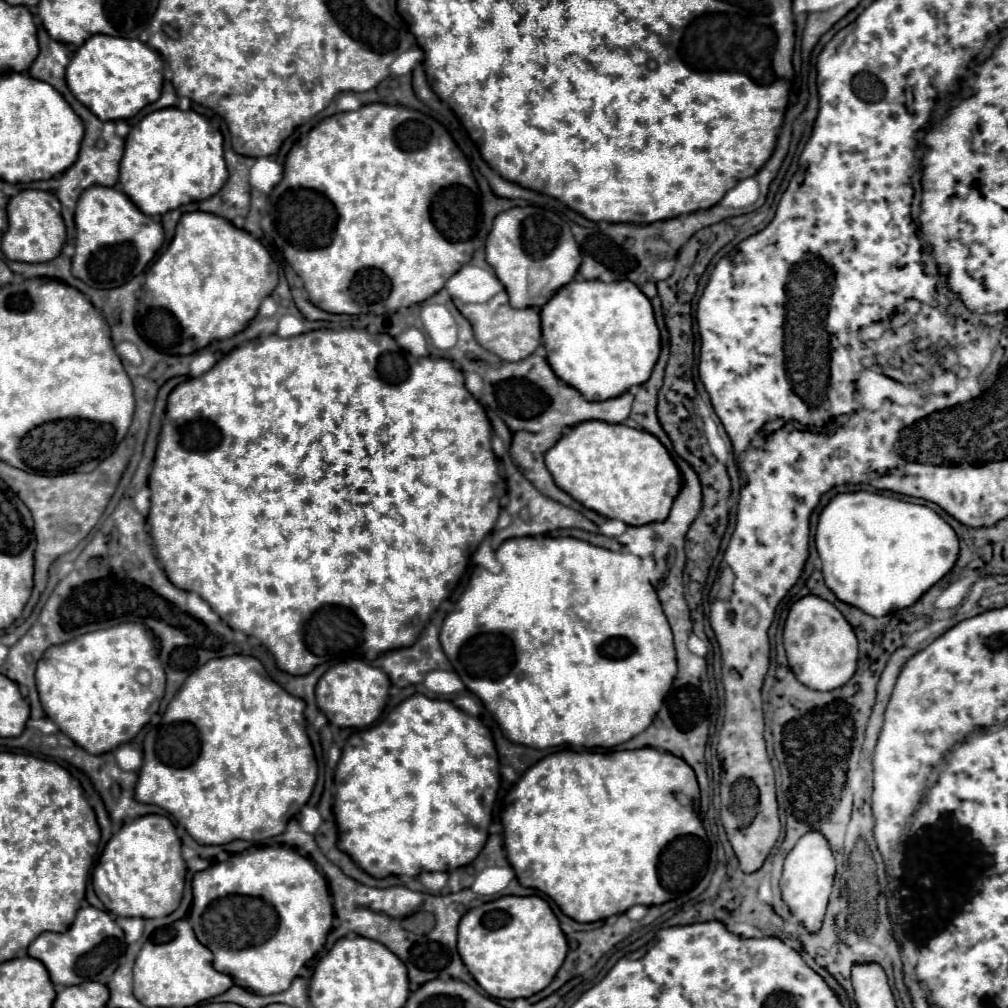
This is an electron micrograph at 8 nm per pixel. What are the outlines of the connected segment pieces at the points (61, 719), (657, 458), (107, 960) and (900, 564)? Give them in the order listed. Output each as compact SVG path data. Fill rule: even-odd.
M121 623L107 631L93 631L91 635L81 635L75 643L63 643L63 647L49 647L43 659L37 663L37 691L43 705L43 711L51 721L79 747L91 755L101 755L113 751L121 743L129 743L143 725L149 723L151 715L157 713L159 701L165 693L165 671L159 663L157 641L137 623ZM145 671L147 679L141 679L139 673Z
M603 421L571 427L545 455L545 465L557 487L583 507L627 525L663 521L681 489L681 475L669 451L647 431Z
M83 907L77 911L73 925L65 933L43 933L27 949L29 957L41 961L49 971L53 985L79 985L85 981L107 983L107 979L119 967L119 957L123 955L123 931L115 919L95 907Z
M871 491L839 493L819 513L815 545L823 563L825 585L839 601L859 607L871 617L885 617L891 611L911 607L929 587L933 587L955 565L959 541L955 531L929 507L899 501Z

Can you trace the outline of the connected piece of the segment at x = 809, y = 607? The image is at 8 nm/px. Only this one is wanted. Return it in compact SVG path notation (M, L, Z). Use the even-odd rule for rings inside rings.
M805 595L793 603L785 621L783 641L791 671L795 671L795 677L811 689L831 691L841 687L857 669L857 637L853 627L833 603L817 595Z

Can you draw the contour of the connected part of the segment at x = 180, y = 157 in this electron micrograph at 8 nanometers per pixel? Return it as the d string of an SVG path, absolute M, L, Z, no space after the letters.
M177 107L153 111L125 139L119 183L123 193L145 215L163 215L181 205L205 201L219 193L225 181L221 131L195 111L181 111Z

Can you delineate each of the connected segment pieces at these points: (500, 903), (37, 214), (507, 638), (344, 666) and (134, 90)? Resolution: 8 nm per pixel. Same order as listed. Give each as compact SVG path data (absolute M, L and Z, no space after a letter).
M499 897L467 911L459 923L457 949L481 989L495 999L531 997L557 975L567 941L549 903L533 897Z
M23 189L19 195L9 199L7 215L9 215L9 229L3 235L3 253L11 261L25 261L25 263L45 263L55 259L61 253L65 243L65 223L59 213L59 201L47 191Z
M519 537L507 539L495 551L495 559L503 565L499 575L489 573L483 567L475 567L465 593L455 603L455 609L445 617L441 629L441 645L451 661L455 673L461 677L463 667L463 683L471 693L475 693L489 713L497 719L503 735L519 745L527 745L533 749L547 749L557 745L571 745L571 747L603 747L611 749L617 747L631 737L645 731L655 715L659 713L665 695L671 689L671 683L677 675L677 653L673 645L671 627L667 617L661 609L657 593L649 583L641 559L623 551L611 551L603 547L595 547L587 541L575 537Z
M359 659L339 663L331 667L317 683L315 695L317 695L317 705L319 709L329 717L329 721L337 727L369 727L373 721L377 721L383 713L385 699L389 695L389 677L377 669L371 667Z
M93 35L77 49L65 79L71 93L99 119L119 121L137 115L145 105L159 99L163 67L161 55L137 39Z

